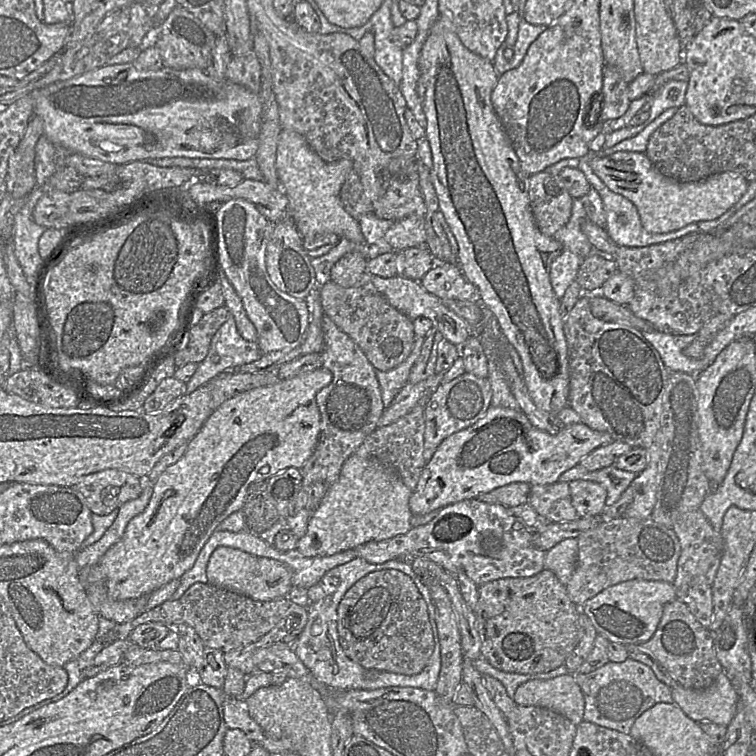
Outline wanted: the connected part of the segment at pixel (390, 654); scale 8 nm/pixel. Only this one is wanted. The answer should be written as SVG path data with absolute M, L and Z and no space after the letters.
M393 569L371 572L350 587L338 606L337 631L344 654L370 670L419 674L435 647L427 603L413 579Z

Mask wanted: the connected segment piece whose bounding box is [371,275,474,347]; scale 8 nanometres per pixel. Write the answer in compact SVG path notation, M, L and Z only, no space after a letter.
M371 275L371 282L394 308L411 320L417 318L430 319L433 323L433 328L440 331L449 343L461 347L469 337L474 335L474 330L463 318L449 310L437 296L427 292L419 281L401 276L382 278L377 275Z

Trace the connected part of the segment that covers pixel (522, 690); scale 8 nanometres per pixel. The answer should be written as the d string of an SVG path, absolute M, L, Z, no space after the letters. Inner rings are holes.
M572 674L534 679L521 684L513 700L517 705L539 706L562 714L575 725L583 722L585 699Z

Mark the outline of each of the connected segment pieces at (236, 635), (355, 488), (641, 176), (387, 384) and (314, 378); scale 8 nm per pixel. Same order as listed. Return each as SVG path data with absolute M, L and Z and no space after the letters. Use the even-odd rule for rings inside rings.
M195 583L179 599L168 600L129 622L116 623L100 641L107 645L117 640L126 640L132 630L147 622L164 623L168 627L185 624L195 630L206 648L229 652L263 637L281 621L291 605L288 596L271 601L257 601L214 585Z
M352 454L344 462L336 482L328 486L325 497L312 512L307 531L298 539L295 551L304 557L330 556L371 541L405 534L412 528L411 493L393 468L378 460Z
M620 151L605 157L595 157L591 167L610 190L634 204L642 227L654 234L674 232L693 223L719 218L741 199L749 185L743 176L728 172L696 182L678 182L657 171L642 152Z
M416 337L409 356L398 366L388 371L376 370L381 388L382 401L387 408L400 390L409 382L410 371L418 359L425 337Z
M318 368L289 379L280 379L270 386L246 391L215 409L188 442L181 459L153 481L153 493L147 507L129 521L121 539L91 569L88 580L103 579L112 598L127 600L149 595L170 581L181 578L192 568L219 524L232 513L242 510L247 490L253 482L268 479L290 467L303 467L320 434L316 394L331 380L330 370Z

